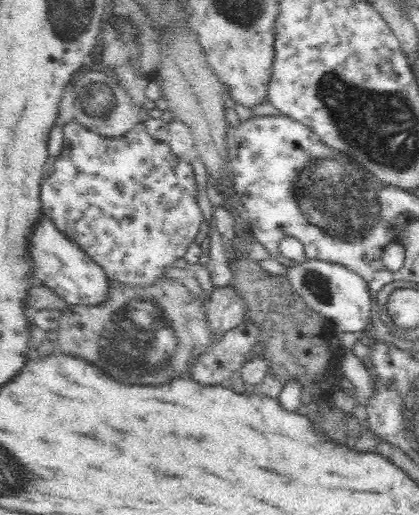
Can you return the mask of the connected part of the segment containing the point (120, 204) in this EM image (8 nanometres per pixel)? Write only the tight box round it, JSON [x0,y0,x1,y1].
[39,120,202,285]

